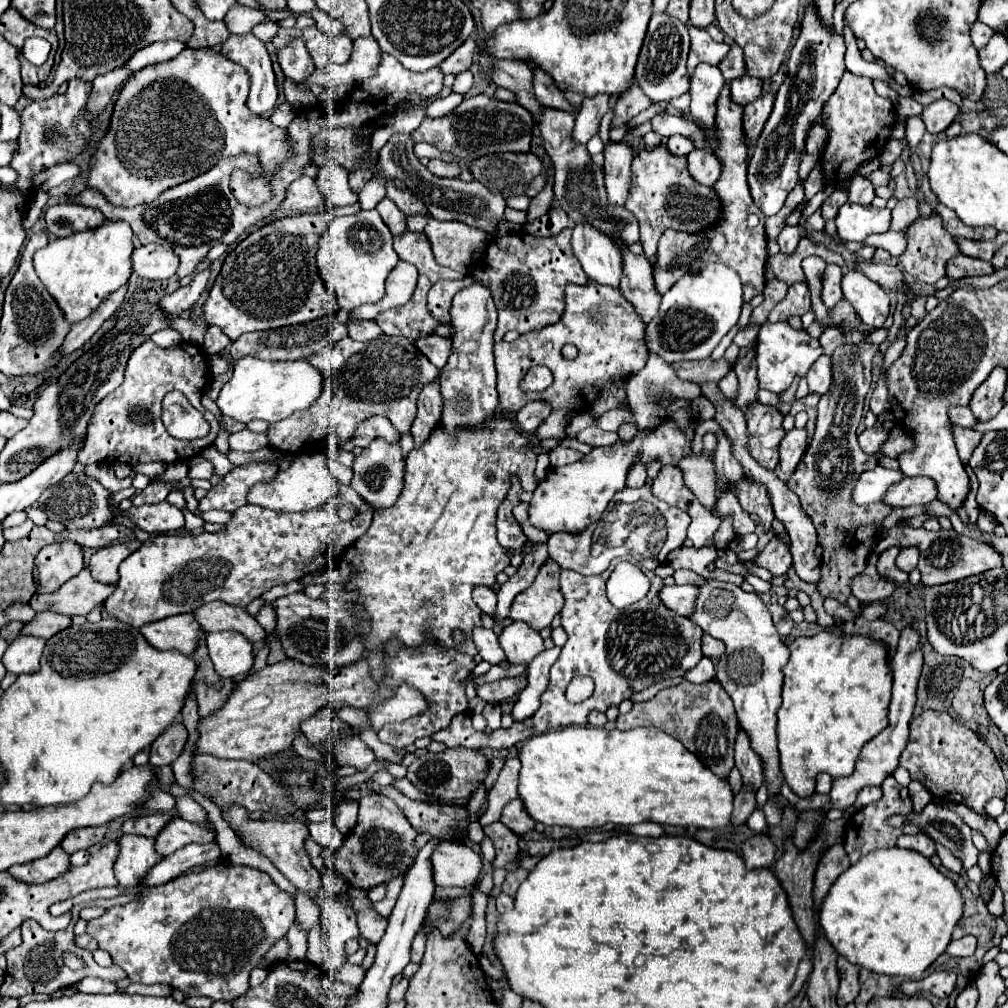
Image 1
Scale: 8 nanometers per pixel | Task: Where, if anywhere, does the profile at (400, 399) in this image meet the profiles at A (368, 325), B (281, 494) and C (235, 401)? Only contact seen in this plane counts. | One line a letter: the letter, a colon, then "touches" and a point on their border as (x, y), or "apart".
A: touches (364, 341)
B: touches (307, 455)
C: touches (323, 378)

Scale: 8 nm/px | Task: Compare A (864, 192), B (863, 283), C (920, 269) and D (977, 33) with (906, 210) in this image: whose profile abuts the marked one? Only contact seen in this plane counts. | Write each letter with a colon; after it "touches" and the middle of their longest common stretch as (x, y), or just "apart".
A: apart
B: apart
C: touches (911, 223)
D: apart

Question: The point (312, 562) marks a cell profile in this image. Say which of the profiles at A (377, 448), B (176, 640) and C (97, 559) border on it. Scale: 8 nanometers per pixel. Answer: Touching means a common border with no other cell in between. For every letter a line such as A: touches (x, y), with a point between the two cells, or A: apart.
A: touches (355, 492)
B: touches (165, 618)
C: touches (123, 560)

